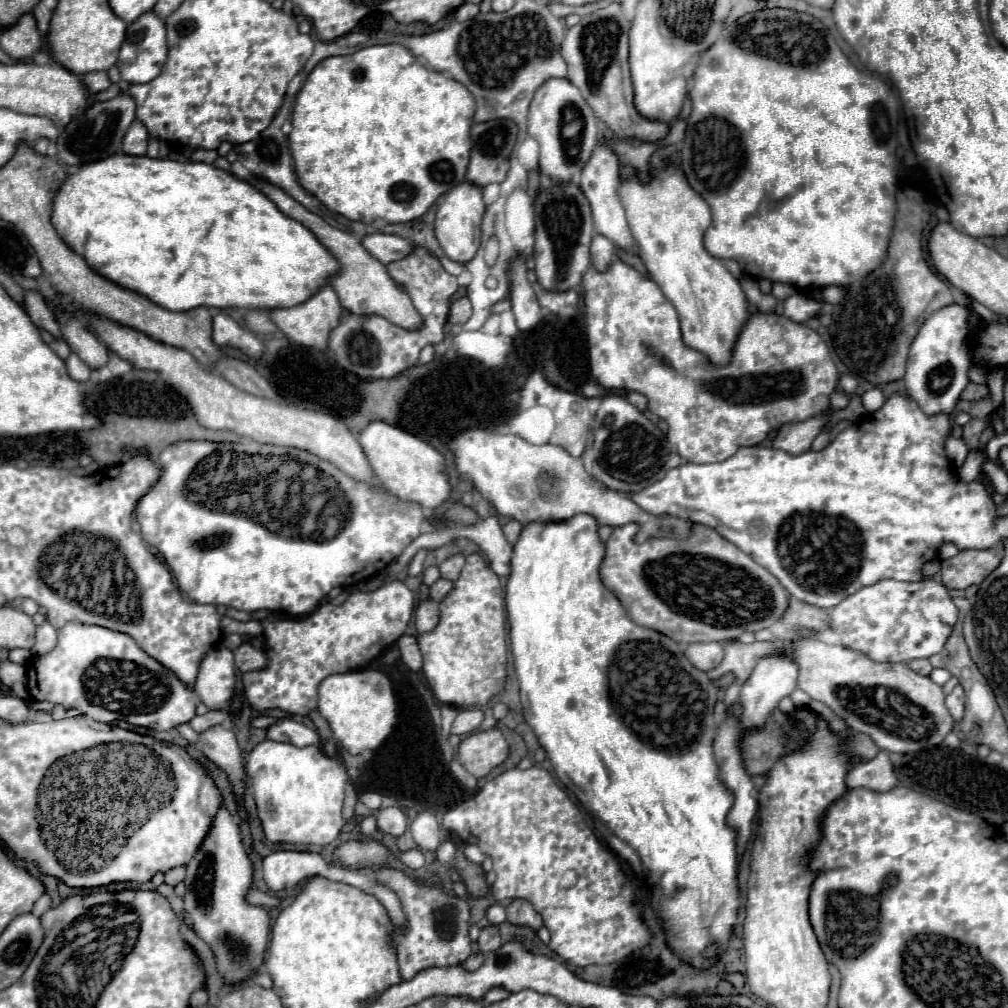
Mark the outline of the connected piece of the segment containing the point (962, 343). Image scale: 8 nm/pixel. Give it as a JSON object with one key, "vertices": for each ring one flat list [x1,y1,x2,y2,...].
{"vertices":[[949,304,933,314,921,324,907,358,905,386,909,396,921,406,925,414,953,412,963,388,969,382,969,368,973,366,973,356,967,346,969,334,969,310,961,304]]}

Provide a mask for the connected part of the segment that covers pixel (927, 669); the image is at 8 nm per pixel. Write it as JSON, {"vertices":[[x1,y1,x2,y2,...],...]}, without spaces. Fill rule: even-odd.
{"vertices":[[927,658,911,660,911,662,909,662,909,668,911,668,911,670,915,670,917,674,923,674,923,676,929,676,929,674,931,674,931,670,933,670,933,666,931,666,931,662,929,662]]}

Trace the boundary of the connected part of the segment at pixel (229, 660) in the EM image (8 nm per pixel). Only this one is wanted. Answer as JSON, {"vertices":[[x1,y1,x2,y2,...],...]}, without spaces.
{"vertices":[[215,646,201,662,195,692,209,710,221,710,233,696,235,664,233,652,225,646]]}

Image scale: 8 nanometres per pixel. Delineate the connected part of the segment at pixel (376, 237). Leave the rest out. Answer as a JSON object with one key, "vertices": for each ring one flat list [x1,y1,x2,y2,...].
{"vertices":[[381,232,365,236,363,246,383,264,401,260,401,258,409,256,413,250,413,242,393,236,393,234,381,234]]}

